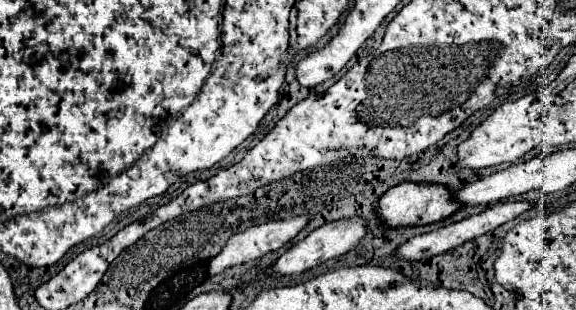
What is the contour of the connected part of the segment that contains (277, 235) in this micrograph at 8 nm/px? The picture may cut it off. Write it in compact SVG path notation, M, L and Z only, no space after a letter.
M293 217L283 221L269 221L263 225L249 227L237 235L233 235L225 247L209 261L209 275L221 275L225 269L241 265L245 261L259 259L279 247L283 247L287 241L291 241L305 225L309 217Z

